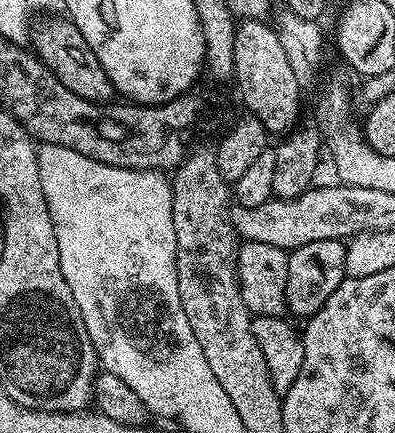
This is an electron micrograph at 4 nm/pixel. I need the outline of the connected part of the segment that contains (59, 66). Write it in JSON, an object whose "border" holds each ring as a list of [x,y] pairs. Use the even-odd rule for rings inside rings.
{"border":[[[68,17],[62,19],[45,19],[34,26],[31,31],[31,47],[38,59],[79,97],[92,103],[108,103],[114,98],[113,82],[107,77],[103,65],[99,65],[99,57],[91,53],[91,45],[83,38],[83,33]],[[33,43],[33,44],[32,44]]]}

